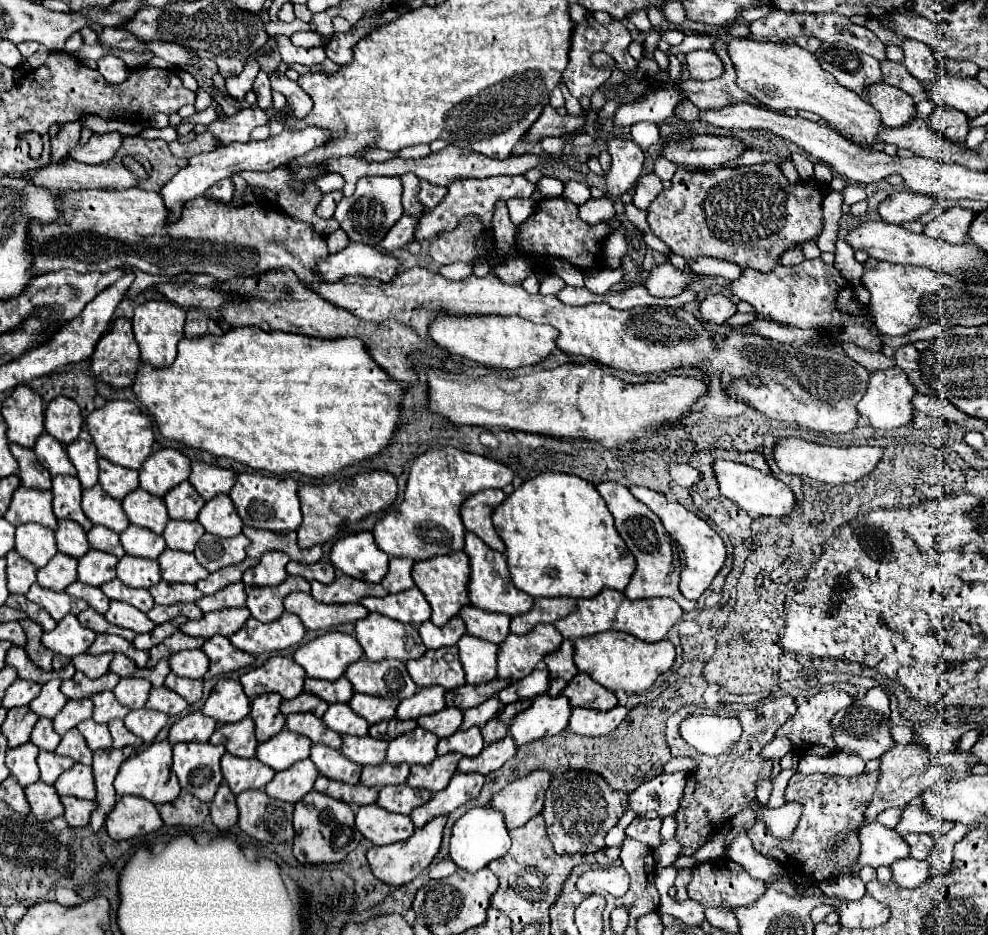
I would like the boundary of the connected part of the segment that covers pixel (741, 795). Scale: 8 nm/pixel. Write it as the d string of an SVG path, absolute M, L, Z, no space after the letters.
M780 697L750 711L724 713L724 717L736 717L744 731L736 747L720 757L702 755L680 737L680 711L668 719L666 741L670 745L672 757L688 755L688 757L694 757L700 765L696 773L688 775L688 791L682 797L680 809L676 813L676 823L678 823L676 835L682 841L682 851L680 851L682 855L692 855L698 847L710 841L716 835L716 831L724 827L724 823L730 821L728 817L738 813L742 807L746 807L754 799L754 783L758 779L770 777L772 773L772 759L762 759L760 751L774 739L780 725L784 725L794 715L796 709L797 706L792 697Z

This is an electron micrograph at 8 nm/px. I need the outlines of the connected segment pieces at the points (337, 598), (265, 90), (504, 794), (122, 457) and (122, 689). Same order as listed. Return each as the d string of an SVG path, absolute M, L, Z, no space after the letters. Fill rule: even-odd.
M340 575L330 585L322 585L320 581L312 581L312 597L320 603L358 603L362 597L384 597L388 591L380 583L364 583L362 579L354 579L348 575Z
M260 71L256 81L254 81L254 91L256 91L256 97L258 97L258 107L268 111L272 107L272 89L270 89L270 79L268 79L268 73Z
M548 771L528 773L518 781L508 783L500 793L492 797L488 805L504 815L506 829L520 827L542 811L544 791L550 779L552 775Z
M108 401L104 407L94 409L86 417L88 433L92 435L92 441L98 449L100 457L106 457L108 461L128 467L128 469L140 469L142 463L152 453L154 445L154 431L150 425L150 419L138 409L136 403L130 401Z
M124 677L118 681L118 685L112 689L116 699L126 705L128 709L142 709L144 703L148 701L152 685L146 679L136 679L136 677Z

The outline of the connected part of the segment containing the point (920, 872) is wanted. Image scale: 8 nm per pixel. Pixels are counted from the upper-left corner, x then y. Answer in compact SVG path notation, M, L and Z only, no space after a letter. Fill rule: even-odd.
M906 857L906 859L898 859L890 865L894 881L902 887L914 889L924 885L932 873L930 873L930 863L928 861L918 861L914 857Z

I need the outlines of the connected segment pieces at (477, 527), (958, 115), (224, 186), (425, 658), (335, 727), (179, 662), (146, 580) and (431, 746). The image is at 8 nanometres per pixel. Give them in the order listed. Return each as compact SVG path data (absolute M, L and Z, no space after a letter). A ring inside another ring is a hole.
M484 489L484 491L470 495L462 503L462 509L460 509L466 531L472 531L484 543L488 543L488 547L492 547L500 553L504 553L504 543L500 541L500 537L496 535L496 531L492 527L492 509L498 503L502 503L504 497L506 495L502 489Z
M938 107L930 117L928 117L930 129L942 133L950 143L962 145L968 135L968 117L962 115L962 111L952 109L952 107Z
M232 179L218 181L216 185L212 185L212 187L206 191L206 195L214 197L216 201L222 201L222 203L230 203L232 197L234 197L232 193L234 193L234 183L232 183Z
M456 647L426 651L422 657L406 661L406 667L418 687L442 685L444 689L454 689L466 683Z
M332 703L322 719L332 731L336 731L340 735L344 735L344 733L356 735L356 737L368 735L368 727L370 727L368 721L362 719L360 715L356 715L348 707L348 703Z
M200 649L174 653L168 661L170 661L172 673L176 673L178 677L202 679L204 673L208 671L208 659L206 659L206 655Z
M124 555L118 561L118 579L128 587L142 587L148 589L160 581L158 563L152 559Z
M416 727L410 733L404 733L390 741L386 761L392 765L428 765L436 757L438 737L422 727Z

